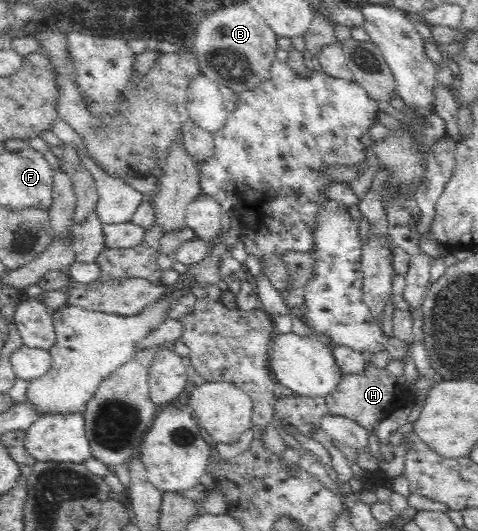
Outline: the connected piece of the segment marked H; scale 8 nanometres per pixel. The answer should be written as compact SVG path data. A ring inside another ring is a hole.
M368 357L366 375L344 375L338 387L325 397L330 415L346 416L362 424L369 432L378 429L386 414L409 403L410 386L408 378L394 378L388 375L386 368L378 368Z

